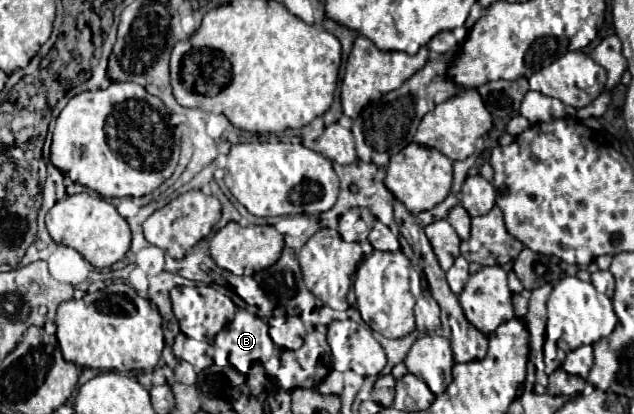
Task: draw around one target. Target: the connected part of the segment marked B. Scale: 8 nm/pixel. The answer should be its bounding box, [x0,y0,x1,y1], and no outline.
[209,310,275,374]

